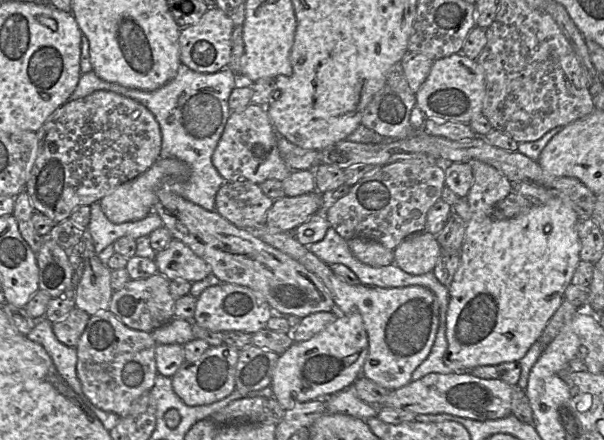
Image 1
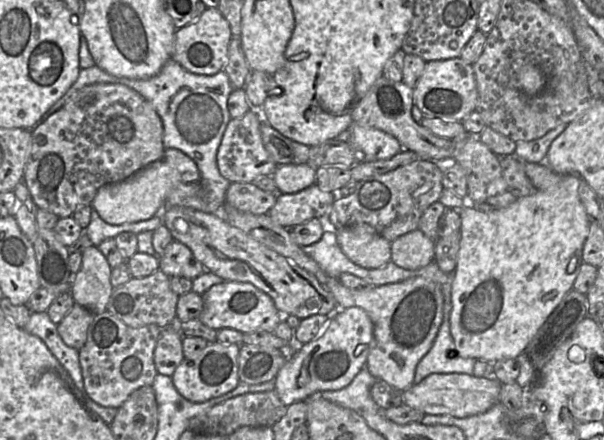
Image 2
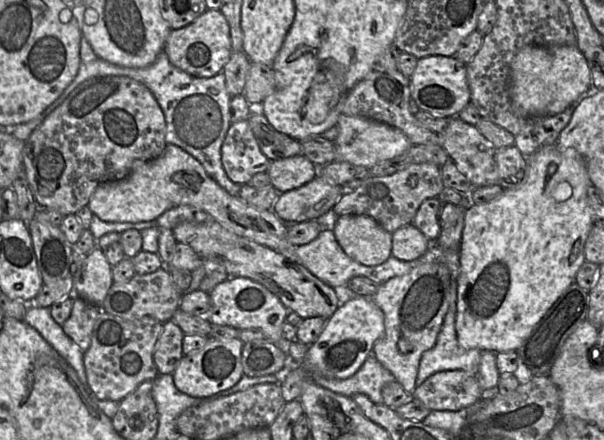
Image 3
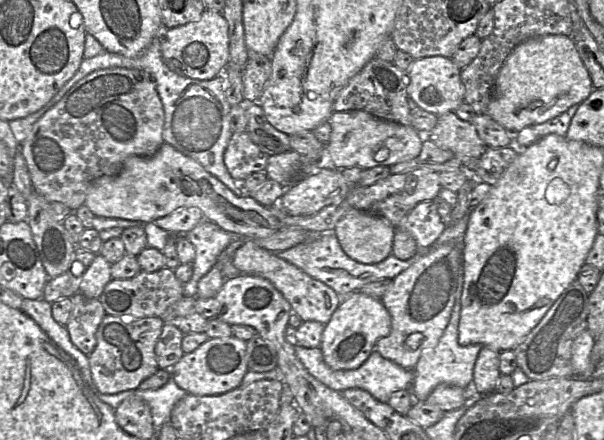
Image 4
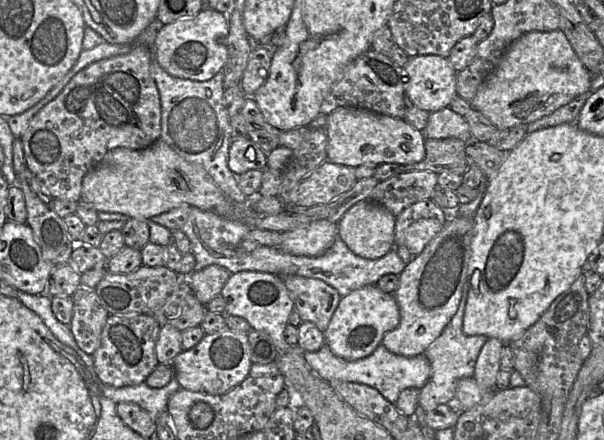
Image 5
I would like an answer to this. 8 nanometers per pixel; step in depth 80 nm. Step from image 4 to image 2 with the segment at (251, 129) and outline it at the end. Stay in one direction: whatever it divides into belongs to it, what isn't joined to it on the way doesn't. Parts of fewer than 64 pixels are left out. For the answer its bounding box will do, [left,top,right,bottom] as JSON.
[260,119,310,165]

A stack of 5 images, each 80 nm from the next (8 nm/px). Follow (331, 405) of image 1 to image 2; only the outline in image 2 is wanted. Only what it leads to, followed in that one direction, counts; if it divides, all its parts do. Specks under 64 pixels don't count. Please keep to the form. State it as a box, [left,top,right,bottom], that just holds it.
[321,366,382,413]

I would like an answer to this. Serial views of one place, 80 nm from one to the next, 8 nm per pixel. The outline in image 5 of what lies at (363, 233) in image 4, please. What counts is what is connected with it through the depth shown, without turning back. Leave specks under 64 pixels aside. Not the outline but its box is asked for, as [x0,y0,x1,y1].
[337,199,396,259]

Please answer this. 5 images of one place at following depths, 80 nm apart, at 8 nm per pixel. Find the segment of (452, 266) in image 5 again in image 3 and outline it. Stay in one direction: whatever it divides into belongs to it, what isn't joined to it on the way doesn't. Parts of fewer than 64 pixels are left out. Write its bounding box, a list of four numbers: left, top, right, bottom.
[370,261,449,400]

